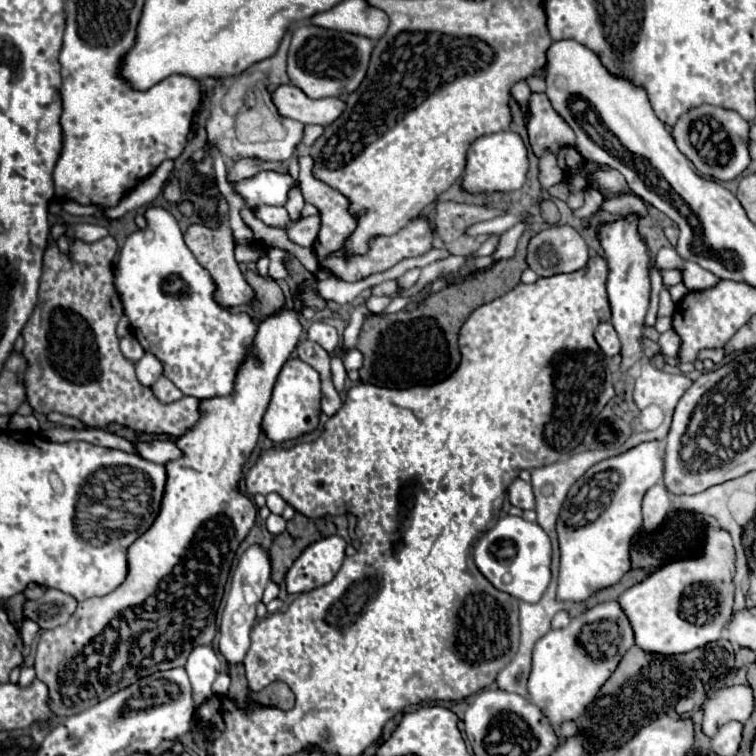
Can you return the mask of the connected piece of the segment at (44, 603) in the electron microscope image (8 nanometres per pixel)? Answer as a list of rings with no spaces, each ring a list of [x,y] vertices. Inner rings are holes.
[[[47,589],[39,601],[27,601],[23,615],[37,621],[41,629],[55,629],[75,613],[77,599],[59,589]]]

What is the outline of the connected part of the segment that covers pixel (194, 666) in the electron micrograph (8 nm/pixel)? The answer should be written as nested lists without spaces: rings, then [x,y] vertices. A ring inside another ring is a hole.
[[[195,647],[187,659],[185,671],[191,679],[191,691],[193,691],[193,703],[199,707],[201,703],[209,701],[213,693],[213,681],[221,669],[221,661],[217,659],[217,653],[213,647]]]

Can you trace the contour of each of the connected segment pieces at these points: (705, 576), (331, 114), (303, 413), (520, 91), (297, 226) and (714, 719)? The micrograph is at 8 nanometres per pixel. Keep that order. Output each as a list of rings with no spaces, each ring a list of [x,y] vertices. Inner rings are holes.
[[[707,525],[707,541],[705,541],[705,549],[703,549],[701,557],[673,561],[663,567],[665,569],[657,569],[645,581],[629,587],[617,599],[617,603],[623,607],[629,623],[631,623],[631,629],[635,633],[635,645],[647,653],[679,655],[679,653],[687,653],[687,651],[703,647],[711,641],[721,639],[725,623],[729,621],[731,609],[733,609],[735,551],[733,551],[733,543],[731,543],[731,537],[727,535],[727,531]]]
[[[281,85],[273,91],[273,103],[283,117],[297,119],[305,125],[331,125],[341,113],[345,103],[339,97],[311,99],[295,85]]]
[[[289,359],[273,387],[271,403],[263,417],[263,431],[267,437],[275,443],[295,439],[299,435],[305,435],[313,431],[319,425],[319,413],[321,413],[321,379],[313,367],[303,363],[301,359]]]
[[[519,81],[519,83],[513,87],[513,99],[521,105],[521,109],[525,111],[527,117],[529,117],[529,97],[531,97],[531,89],[527,87],[525,81]]]
[[[319,215],[305,217],[289,227],[289,239],[303,247],[311,247],[317,239],[317,233],[319,233]]]
[[[731,685],[717,689],[703,705],[703,733],[713,737],[715,731],[729,723],[745,723],[753,711],[753,691],[749,685]]]

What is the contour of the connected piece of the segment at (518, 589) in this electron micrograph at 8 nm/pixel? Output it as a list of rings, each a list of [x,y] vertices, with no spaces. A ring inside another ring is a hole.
[[[505,515],[479,539],[475,547],[475,565],[499,591],[527,603],[537,603],[551,581],[551,541],[537,523]]]

